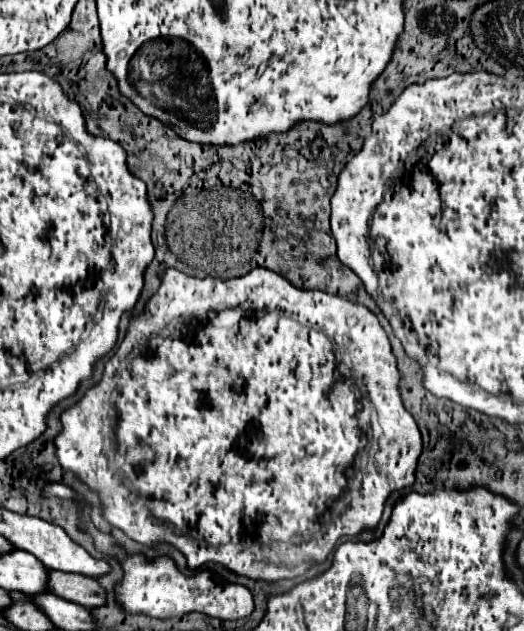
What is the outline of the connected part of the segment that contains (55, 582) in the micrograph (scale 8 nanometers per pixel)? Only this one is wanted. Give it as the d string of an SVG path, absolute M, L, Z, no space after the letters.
M48 571L48 583L58 597L84 605L88 609L106 605L106 591L96 579L64 571Z

